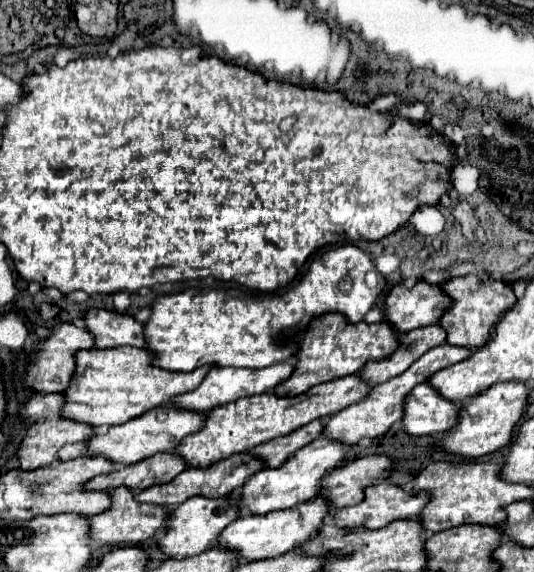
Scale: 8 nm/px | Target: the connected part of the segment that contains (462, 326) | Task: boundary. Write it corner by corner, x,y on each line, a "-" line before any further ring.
484,272
450,278
448,282
440,284
440,288
452,300
452,306
438,320
438,324
446,330
446,342
450,346
462,346
470,350
480,348
484,342
488,342
488,334
492,332
496,318
500,318
500,314
508,306
512,306
512,302
516,302
516,296
506,282
502,280
492,282
492,276

